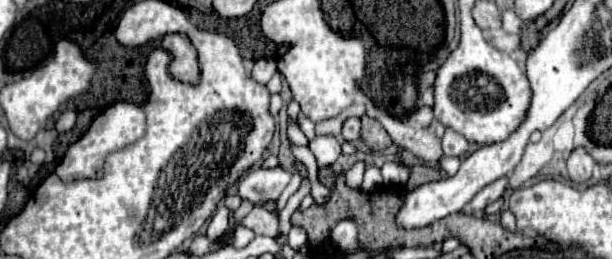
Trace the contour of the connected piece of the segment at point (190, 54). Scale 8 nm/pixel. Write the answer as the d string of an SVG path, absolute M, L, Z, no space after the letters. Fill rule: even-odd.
M169 34L161 40L161 48L165 48L173 56L171 66L169 66L169 72L173 78L177 78L181 82L189 82L189 84L199 82L197 54L187 36Z

